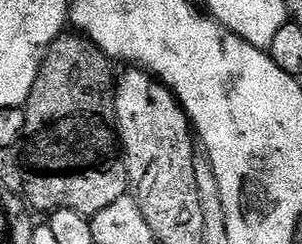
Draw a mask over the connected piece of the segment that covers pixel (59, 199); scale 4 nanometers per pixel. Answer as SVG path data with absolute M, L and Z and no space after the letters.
M63 34L57 36L52 42L50 49L46 52L46 57L42 59L42 65L36 74L36 82L32 86L30 96L26 99L24 105L26 109L24 134L16 145L16 155L18 163L22 165L24 173L21 191L24 193L24 199L27 205L29 205L35 213L43 212L43 214L49 214L63 208L64 210L76 210L76 214L84 214L85 216L93 218L96 214L100 214L100 210L106 209L107 206L112 206L112 202L116 202L116 198L127 195L128 173L126 171L126 157L122 151L120 137L118 135L116 114L114 113L114 90L116 87L115 65L112 63L110 57L103 54L91 40L86 39L86 37L81 34L73 35L74 36Z

